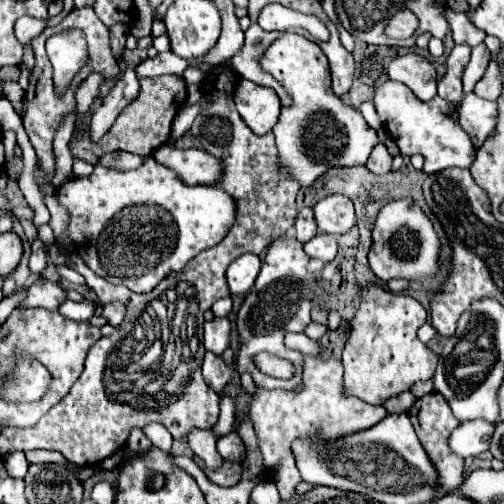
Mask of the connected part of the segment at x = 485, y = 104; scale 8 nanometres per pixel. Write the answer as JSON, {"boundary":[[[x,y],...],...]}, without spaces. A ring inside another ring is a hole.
{"boundary":[[[474,92],[466,94],[460,108],[460,126],[470,134],[472,144],[480,148],[484,140],[494,134],[498,124],[498,104],[478,98]]]}

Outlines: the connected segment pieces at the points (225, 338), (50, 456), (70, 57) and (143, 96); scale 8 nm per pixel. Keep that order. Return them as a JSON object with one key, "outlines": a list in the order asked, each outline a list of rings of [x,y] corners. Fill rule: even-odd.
{"outlines":[[[[214,318],[212,322],[204,324],[204,346],[214,354],[222,354],[230,346],[230,320],[228,318]]],[[[30,450],[26,452],[26,458],[30,464],[36,464],[36,462],[58,462],[58,464],[70,464],[62,454],[58,452],[50,452],[50,450]]],[[[64,30],[46,42],[48,58],[54,66],[56,90],[64,90],[86,60],[86,40],[80,30]]],[[[156,76],[156,78],[144,78],[140,80],[140,94],[138,98],[128,104],[122,114],[118,114],[114,126],[98,140],[94,142],[90,138],[90,114],[102,104],[102,98],[98,98],[92,108],[86,112],[84,122],[80,126],[80,136],[70,140],[70,152],[76,160],[84,160],[90,164],[96,164],[98,158],[106,152],[114,150],[126,150],[138,156],[150,156],[156,148],[168,142],[170,138],[170,126],[174,116],[180,112],[180,108],[186,104],[186,82],[182,76]]]]}

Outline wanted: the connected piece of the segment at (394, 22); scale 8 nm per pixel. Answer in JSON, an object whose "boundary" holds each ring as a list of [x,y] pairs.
{"boundary":[[[404,10],[404,12],[394,14],[394,16],[388,20],[386,34],[388,34],[390,38],[408,38],[408,36],[412,36],[412,34],[416,32],[416,28],[418,28],[418,18],[416,18],[412,12]]]}

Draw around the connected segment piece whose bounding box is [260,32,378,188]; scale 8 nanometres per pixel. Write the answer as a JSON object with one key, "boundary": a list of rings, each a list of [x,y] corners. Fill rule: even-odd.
{"boundary":[[[284,32],[260,58],[262,70],[274,76],[290,94],[292,104],[282,108],[280,122],[274,126],[278,168],[286,168],[300,188],[312,186],[326,170],[336,166],[364,164],[378,144],[376,130],[366,124],[362,114],[338,98],[330,86],[330,66],[320,46],[302,34]]]}

